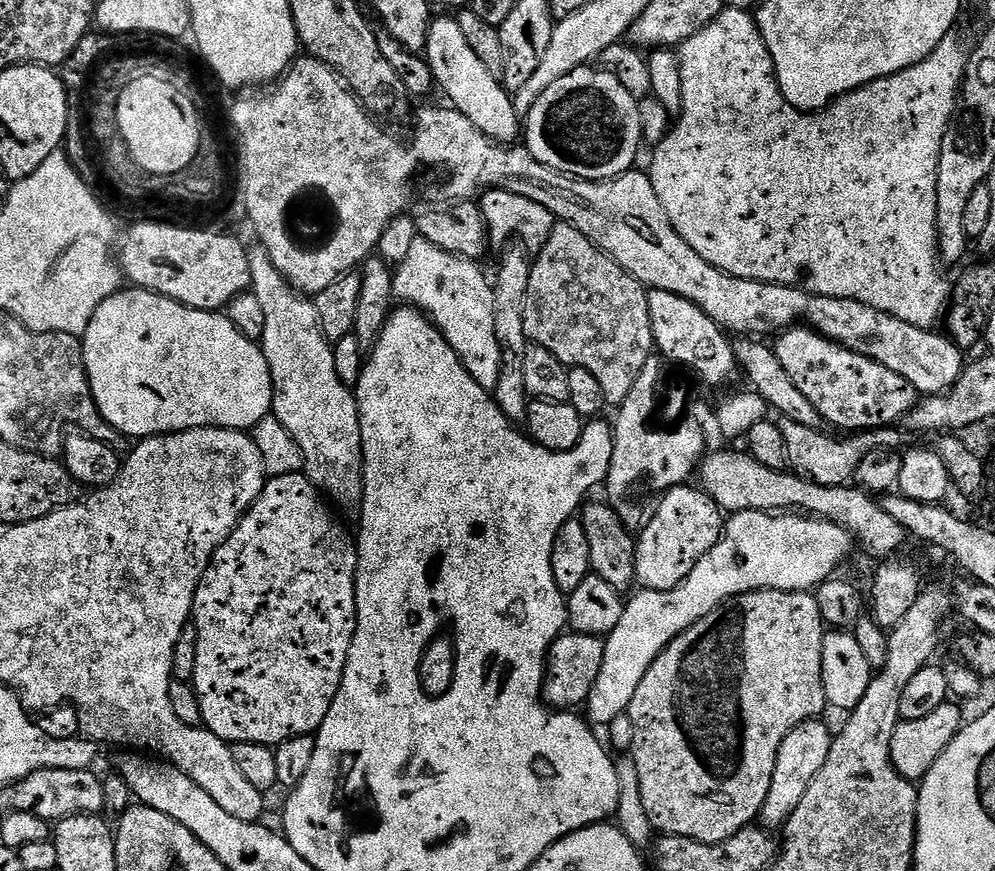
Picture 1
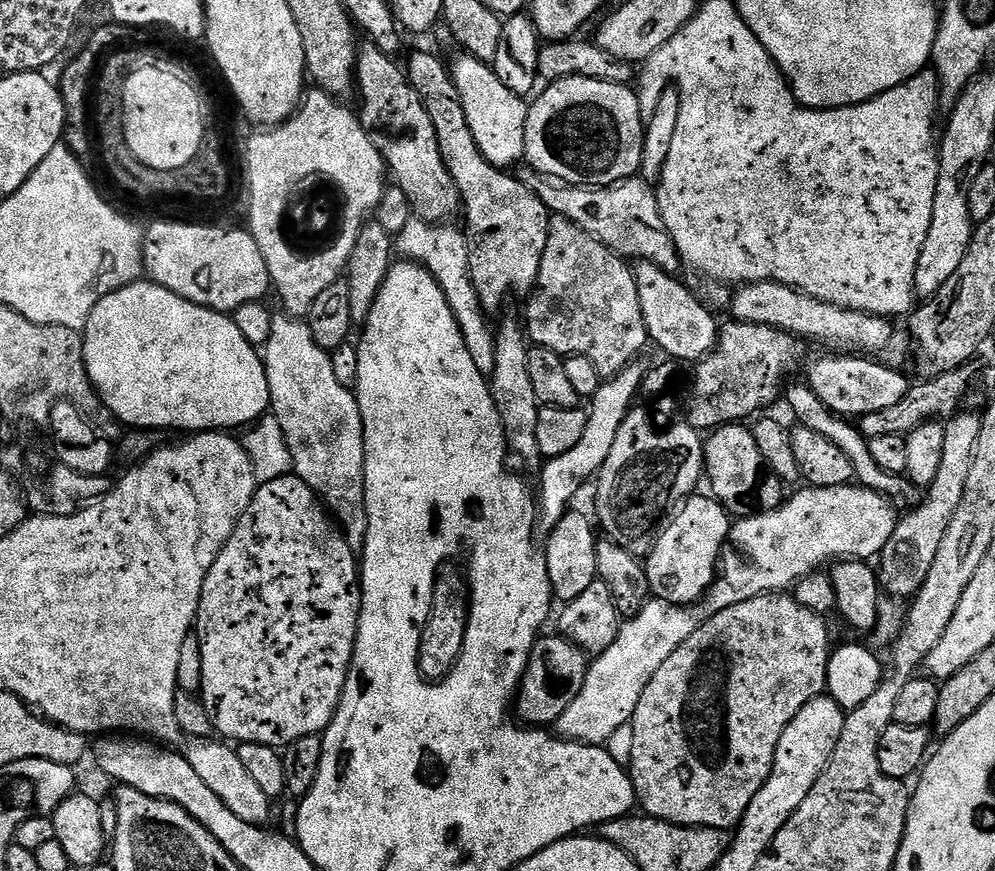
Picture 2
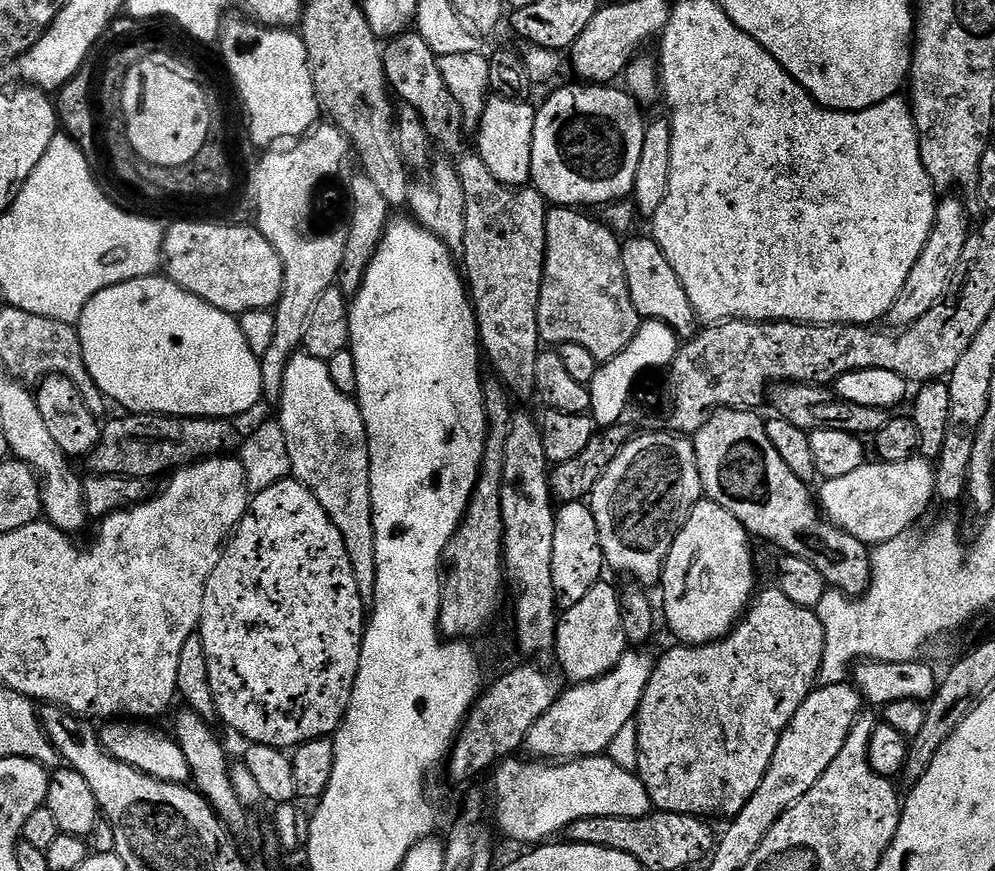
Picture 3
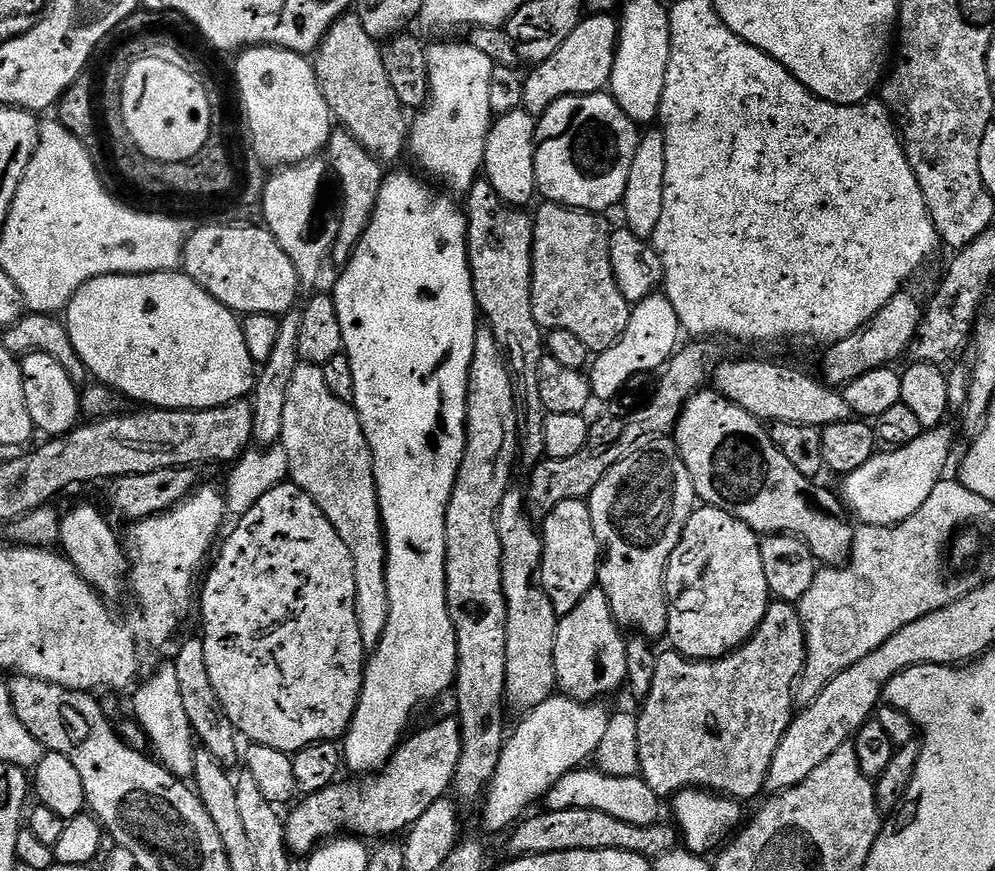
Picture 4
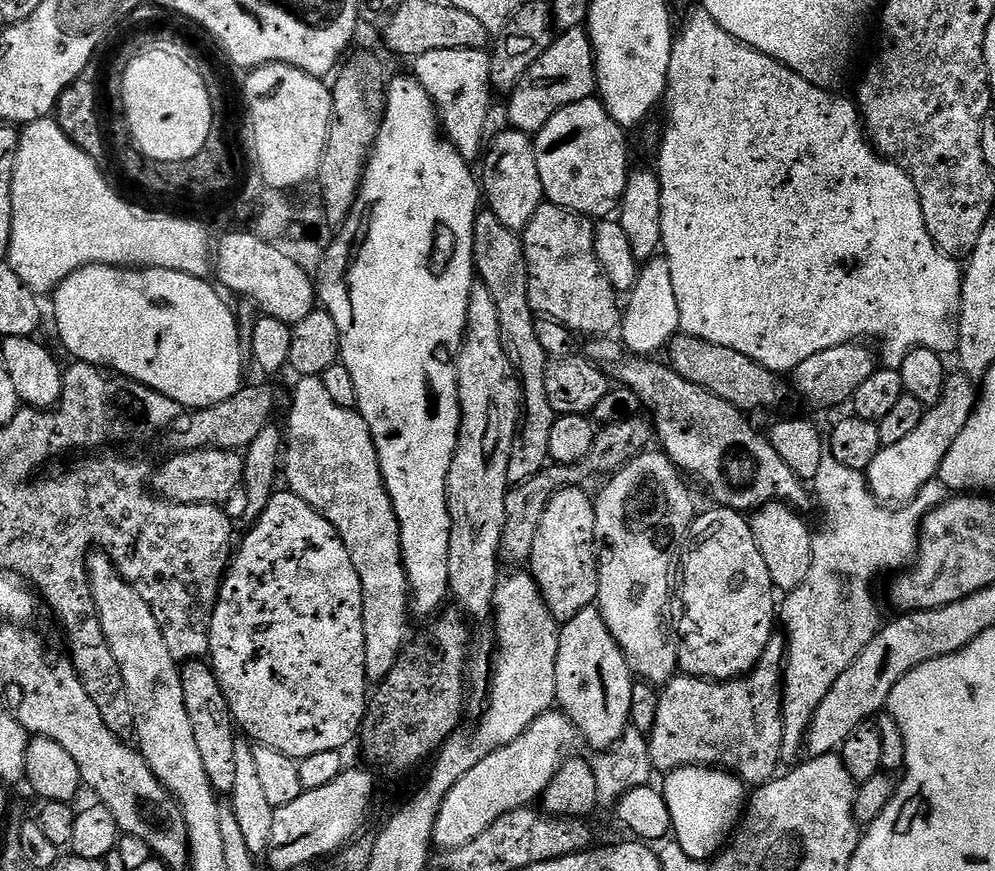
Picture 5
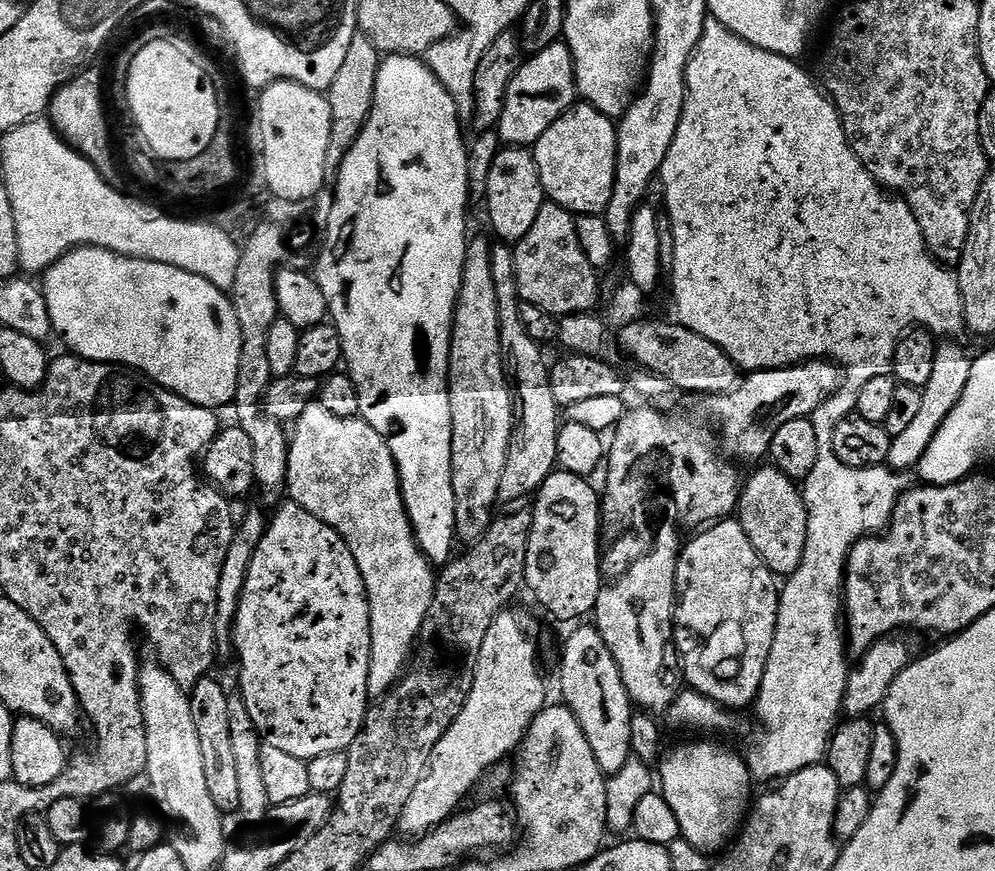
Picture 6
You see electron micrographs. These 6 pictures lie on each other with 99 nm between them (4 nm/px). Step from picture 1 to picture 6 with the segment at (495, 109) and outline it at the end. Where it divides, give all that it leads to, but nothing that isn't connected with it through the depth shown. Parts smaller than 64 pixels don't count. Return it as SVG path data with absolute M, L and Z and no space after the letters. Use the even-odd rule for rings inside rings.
M524 146L501 147L494 158L494 166L490 166L486 201L488 220L493 230L504 239L501 241L515 242L526 238L526 234L530 234L530 226L534 226L534 218L538 218L538 210L542 210L545 202L535 155Z

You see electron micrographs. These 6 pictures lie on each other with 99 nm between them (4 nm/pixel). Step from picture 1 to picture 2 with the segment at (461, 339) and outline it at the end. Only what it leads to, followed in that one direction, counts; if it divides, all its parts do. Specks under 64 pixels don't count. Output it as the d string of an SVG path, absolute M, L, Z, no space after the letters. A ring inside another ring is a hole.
M413 218L406 222L406 226L395 237L394 252L405 261L421 264L436 279L438 286L442 286L442 294L446 294L446 302L450 302L450 310L454 310L454 318L462 330L462 336L466 338L470 358L474 358L474 366L478 366L483 376L491 377L496 349L494 328L493 325L488 325L489 317L480 305L470 278L468 237L459 227L456 229L451 228L452 226L448 222L427 224L424 220Z

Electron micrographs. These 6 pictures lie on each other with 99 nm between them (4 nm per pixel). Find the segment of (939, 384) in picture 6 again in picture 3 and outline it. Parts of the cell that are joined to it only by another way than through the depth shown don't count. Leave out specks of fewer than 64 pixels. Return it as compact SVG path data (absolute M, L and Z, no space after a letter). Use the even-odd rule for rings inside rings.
M927 459L902 462L866 462L854 474L825 480L818 488L823 515L864 544L875 546L905 535L931 504L936 493L936 469Z

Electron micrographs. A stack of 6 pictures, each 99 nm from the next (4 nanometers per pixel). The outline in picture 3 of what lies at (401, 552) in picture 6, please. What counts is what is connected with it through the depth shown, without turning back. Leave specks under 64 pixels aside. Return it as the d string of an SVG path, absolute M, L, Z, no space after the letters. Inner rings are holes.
M297 354L286 366L278 407L278 423L289 451L291 475L308 487L314 498L318 498L322 510L326 510L330 522L338 526L346 542L346 554L350 554L350 566L354 566L360 597L371 602L376 589L376 555L370 498L370 450L360 405L330 382L330 370L325 361Z

